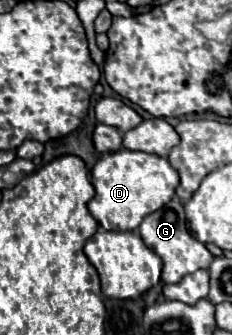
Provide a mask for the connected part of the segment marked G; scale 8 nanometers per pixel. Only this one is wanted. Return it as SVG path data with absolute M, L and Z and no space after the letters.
M178 197L170 199L162 209L144 217L138 231L144 243L162 259L162 281L164 283L178 283L184 275L194 273L196 269L206 269L214 259L212 253L206 249L206 245L196 241L190 235L186 227L186 219L184 219L184 207Z

